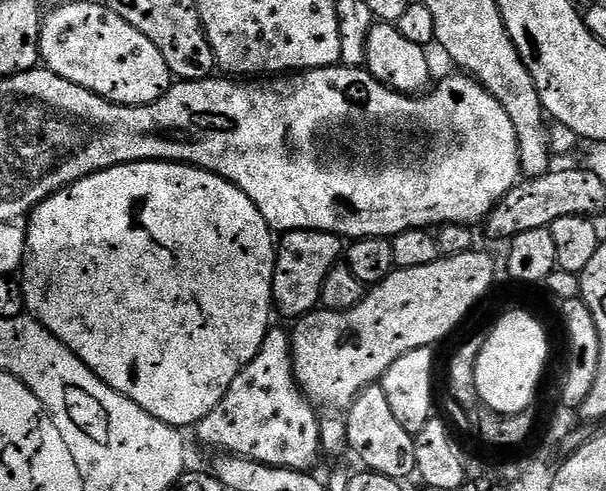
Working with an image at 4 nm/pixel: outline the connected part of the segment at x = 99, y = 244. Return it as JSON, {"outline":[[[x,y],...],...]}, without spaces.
{"outline":[[[126,162],[123,166],[113,166],[87,178],[81,178],[79,182],[73,182],[71,186],[66,186],[60,192],[48,196],[36,209],[30,211],[24,229],[26,232],[26,256],[22,260],[20,281],[29,317],[39,322],[48,332],[52,332],[52,336],[56,336],[56,340],[60,340],[66,345],[100,380],[104,380],[104,384],[108,384],[108,388],[128,396],[128,400],[140,404],[140,408],[144,408],[144,412],[156,416],[156,420],[164,420],[164,424],[169,426],[193,427],[204,416],[208,416],[208,412],[212,412],[212,408],[216,408],[216,404],[220,404],[224,392],[228,392],[228,388],[232,388],[232,380],[236,380],[236,376],[240,376],[240,372],[252,361],[256,352],[260,352],[260,344],[264,344],[264,336],[272,328],[270,314],[272,315],[274,304],[274,260],[276,257],[276,238],[273,238],[275,235],[272,233],[272,227],[266,223],[264,216],[256,208],[256,204],[252,204],[252,200],[248,196],[244,196],[244,192],[240,192],[240,188],[232,185],[227,178],[221,178],[220,175],[212,174],[209,170],[200,170],[196,166],[188,166],[180,162]]]}

